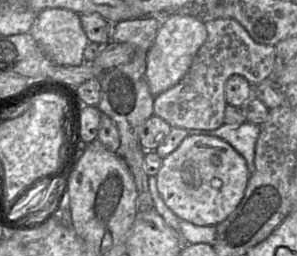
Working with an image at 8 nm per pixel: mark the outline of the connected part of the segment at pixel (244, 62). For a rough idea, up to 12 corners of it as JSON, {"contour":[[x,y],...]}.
{"contour":[[235,19],[205,22],[186,75],[154,97],[171,127],[224,124],[225,84],[273,75],[274,45]]}

